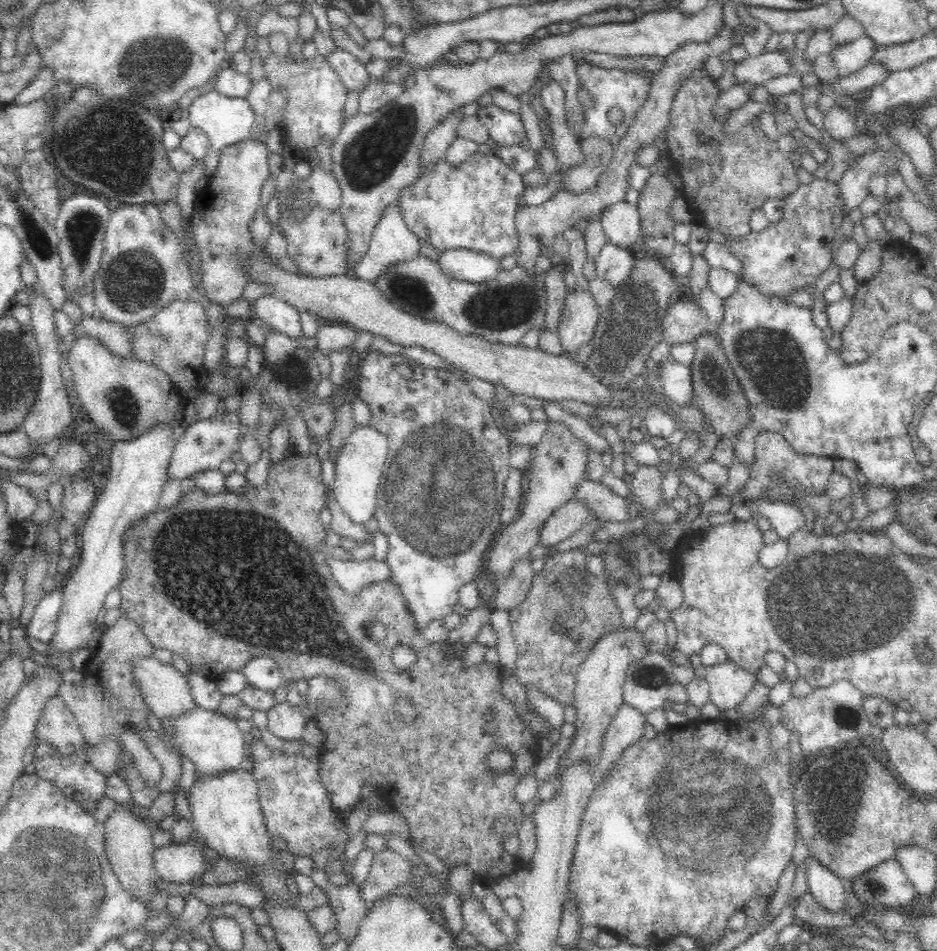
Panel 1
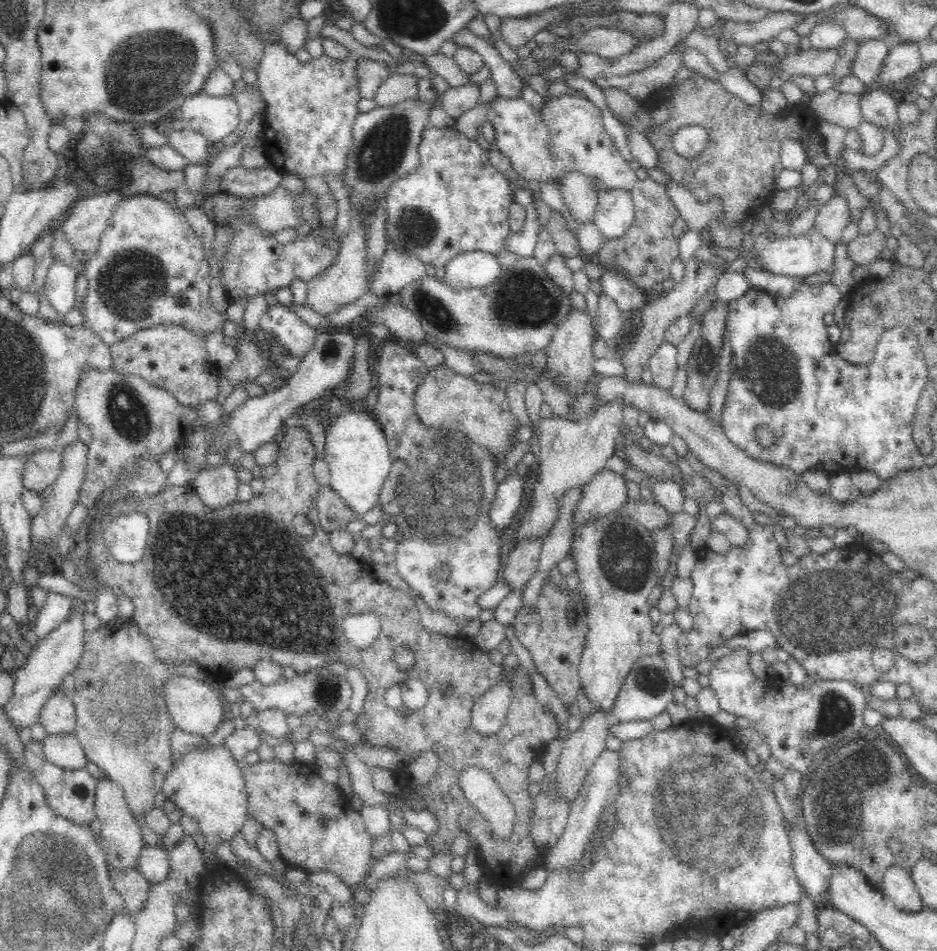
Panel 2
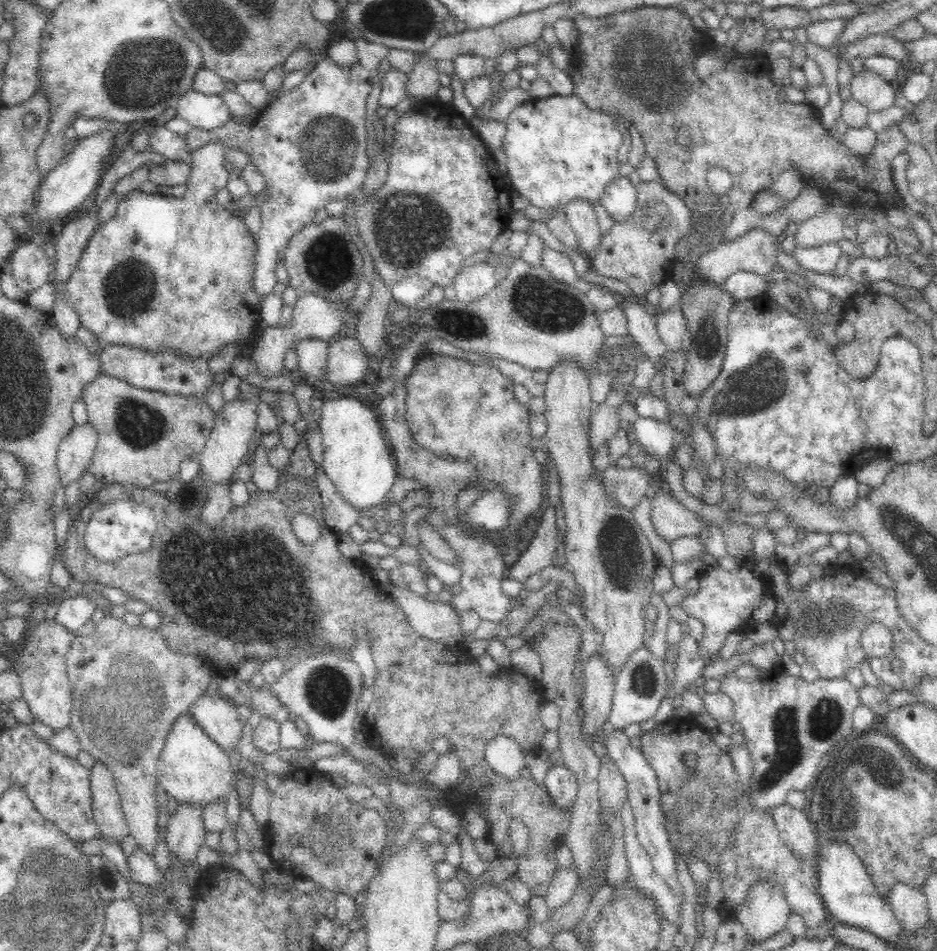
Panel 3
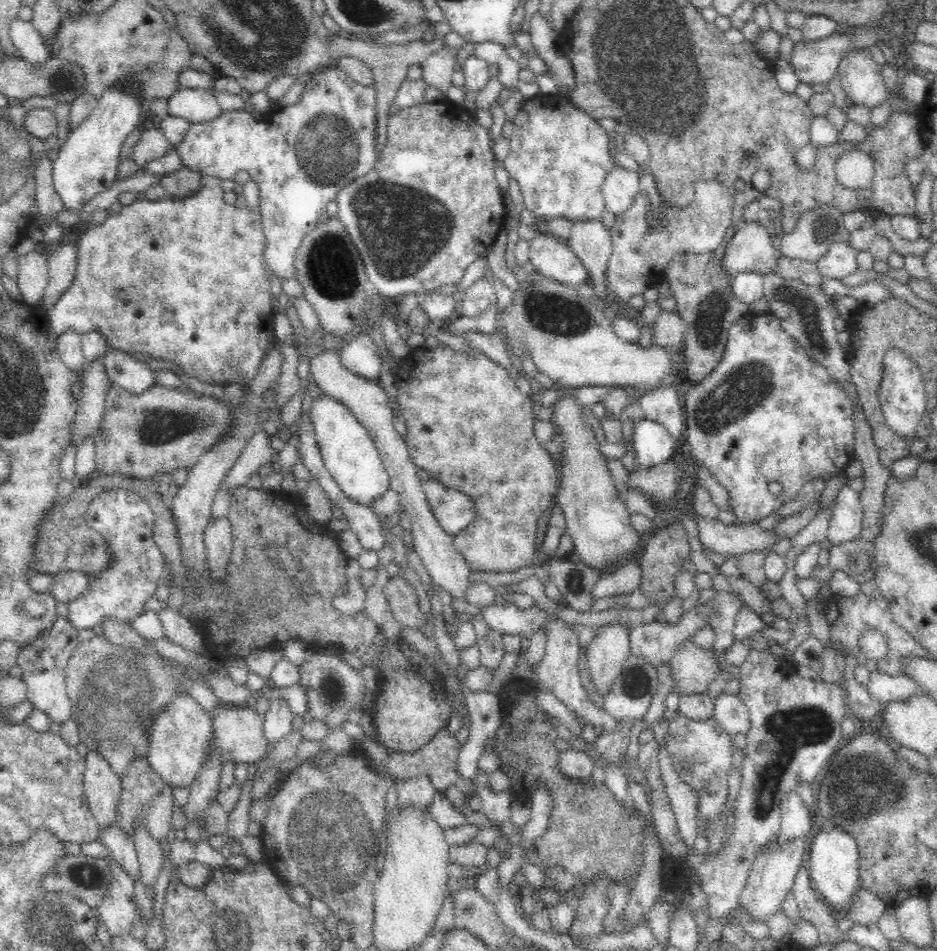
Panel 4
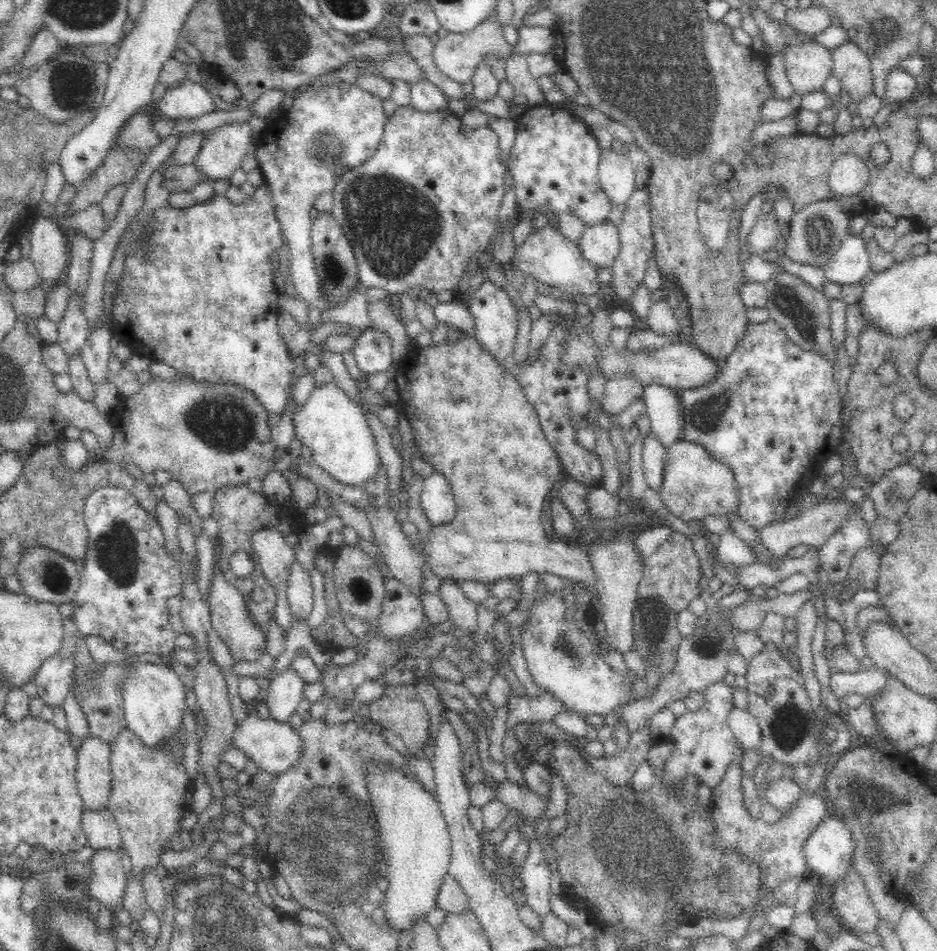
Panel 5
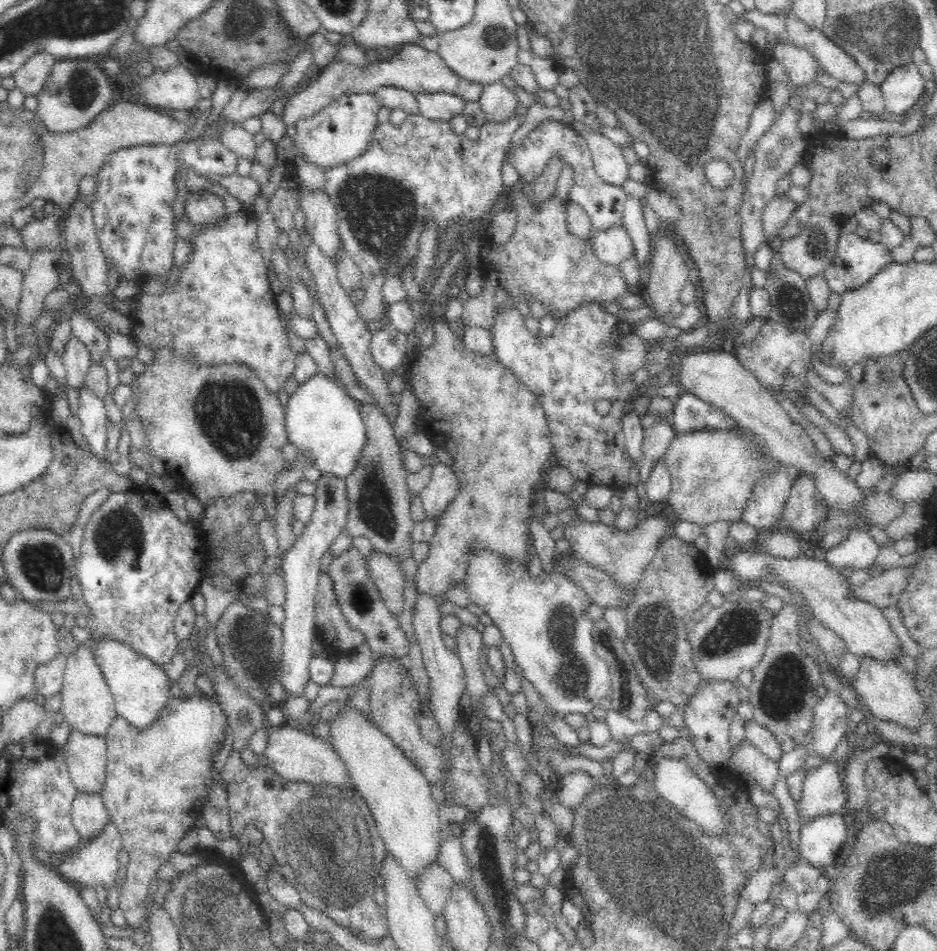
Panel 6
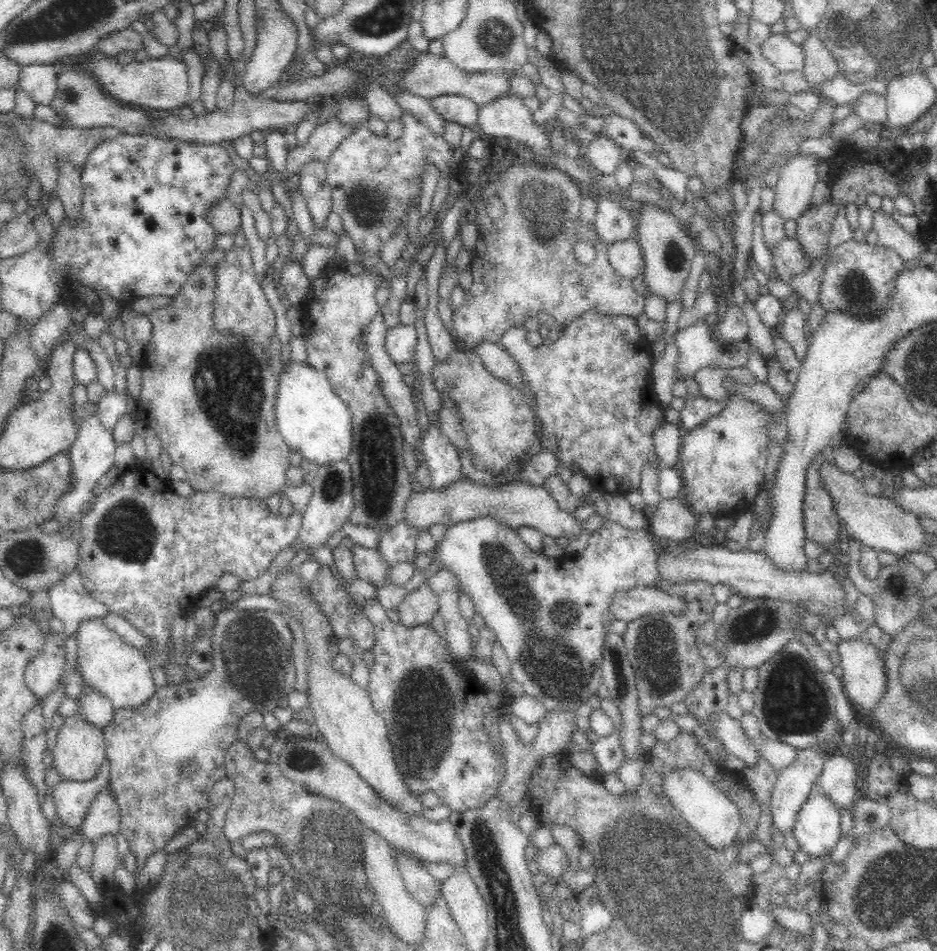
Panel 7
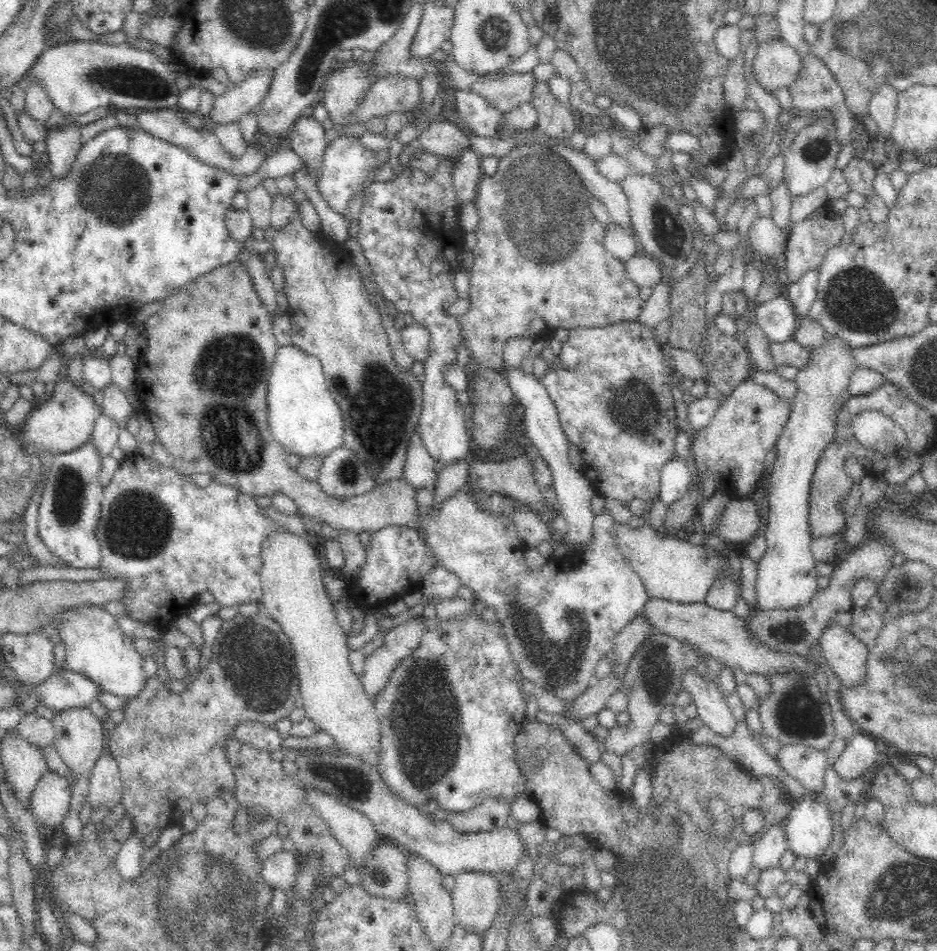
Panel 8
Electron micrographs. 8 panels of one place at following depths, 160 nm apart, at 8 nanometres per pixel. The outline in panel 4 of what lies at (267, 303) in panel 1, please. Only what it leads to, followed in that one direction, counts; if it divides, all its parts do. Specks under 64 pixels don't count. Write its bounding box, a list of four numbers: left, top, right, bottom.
[309,352,471,602]

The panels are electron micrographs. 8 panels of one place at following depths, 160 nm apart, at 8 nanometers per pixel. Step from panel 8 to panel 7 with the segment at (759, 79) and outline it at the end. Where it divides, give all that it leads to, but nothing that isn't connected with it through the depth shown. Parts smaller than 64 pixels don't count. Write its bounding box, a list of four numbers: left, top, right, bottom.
[761,33,804,73]

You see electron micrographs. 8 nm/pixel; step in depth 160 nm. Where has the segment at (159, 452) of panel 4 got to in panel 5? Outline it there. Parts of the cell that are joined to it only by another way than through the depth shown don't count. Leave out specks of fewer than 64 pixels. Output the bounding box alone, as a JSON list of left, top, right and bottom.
[99,373,279,494]

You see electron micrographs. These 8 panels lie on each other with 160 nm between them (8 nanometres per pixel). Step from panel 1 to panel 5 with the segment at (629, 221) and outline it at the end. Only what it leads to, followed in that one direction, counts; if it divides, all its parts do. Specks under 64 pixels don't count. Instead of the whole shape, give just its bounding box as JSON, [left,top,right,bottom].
[597,144,636,205]

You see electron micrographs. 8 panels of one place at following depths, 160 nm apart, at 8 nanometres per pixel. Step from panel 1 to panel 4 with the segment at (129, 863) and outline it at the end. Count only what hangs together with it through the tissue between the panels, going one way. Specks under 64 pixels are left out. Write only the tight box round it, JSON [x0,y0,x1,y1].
[82,749,120,828]

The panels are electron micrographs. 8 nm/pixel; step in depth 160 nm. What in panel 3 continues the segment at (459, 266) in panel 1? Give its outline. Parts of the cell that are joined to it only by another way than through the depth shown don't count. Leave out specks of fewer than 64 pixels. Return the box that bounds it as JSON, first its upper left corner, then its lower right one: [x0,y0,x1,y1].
[452,262,497,304]

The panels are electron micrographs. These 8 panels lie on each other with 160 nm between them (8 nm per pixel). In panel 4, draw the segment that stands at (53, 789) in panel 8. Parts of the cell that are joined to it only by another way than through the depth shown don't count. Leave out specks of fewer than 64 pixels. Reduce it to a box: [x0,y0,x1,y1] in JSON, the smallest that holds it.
[97,824,139,880]

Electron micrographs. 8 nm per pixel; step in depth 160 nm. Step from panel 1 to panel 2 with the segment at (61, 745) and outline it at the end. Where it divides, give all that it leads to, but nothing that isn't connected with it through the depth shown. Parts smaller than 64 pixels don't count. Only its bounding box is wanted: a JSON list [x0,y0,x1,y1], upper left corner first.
[39,684,75,735]

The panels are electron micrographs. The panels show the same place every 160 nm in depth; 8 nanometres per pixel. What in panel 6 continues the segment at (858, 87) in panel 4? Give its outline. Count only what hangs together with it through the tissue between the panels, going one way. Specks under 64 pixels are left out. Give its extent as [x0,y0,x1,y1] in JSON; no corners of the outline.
[785,11,865,84]

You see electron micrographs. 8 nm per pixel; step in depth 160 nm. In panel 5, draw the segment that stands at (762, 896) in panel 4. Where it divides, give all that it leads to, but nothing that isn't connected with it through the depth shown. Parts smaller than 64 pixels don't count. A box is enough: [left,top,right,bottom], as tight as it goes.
[711,743,831,890]

